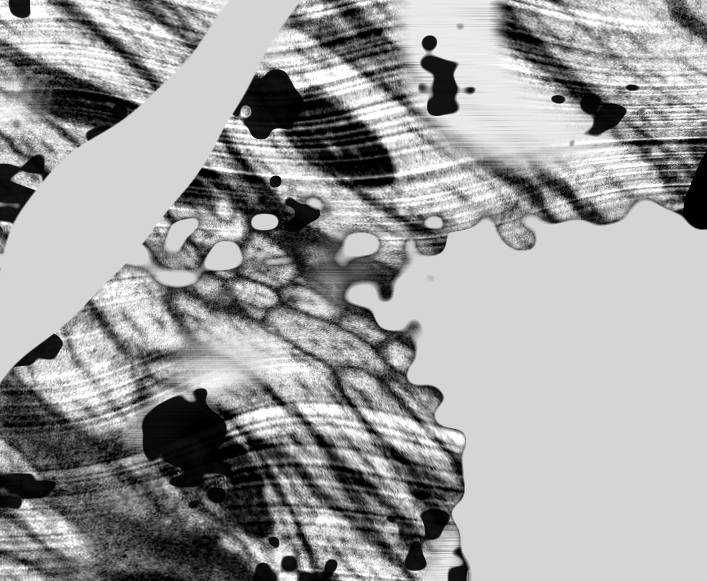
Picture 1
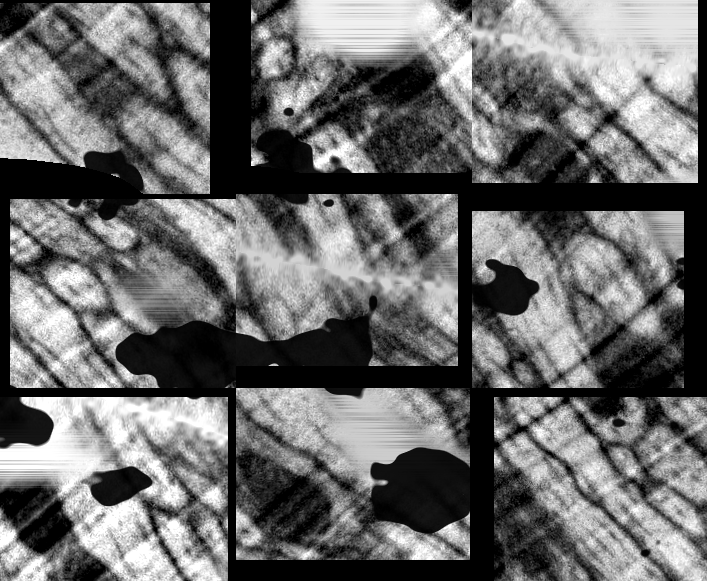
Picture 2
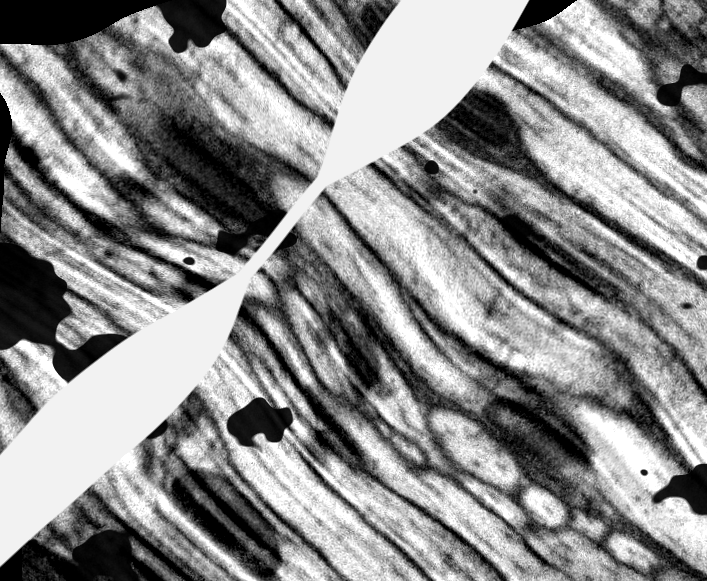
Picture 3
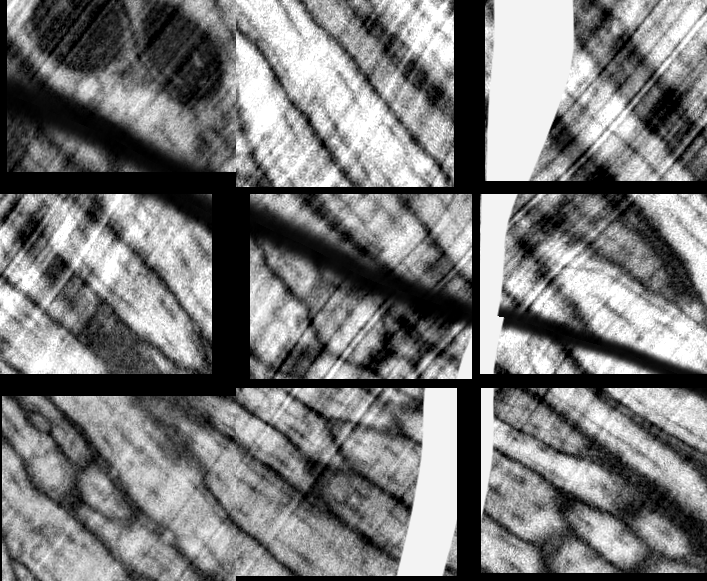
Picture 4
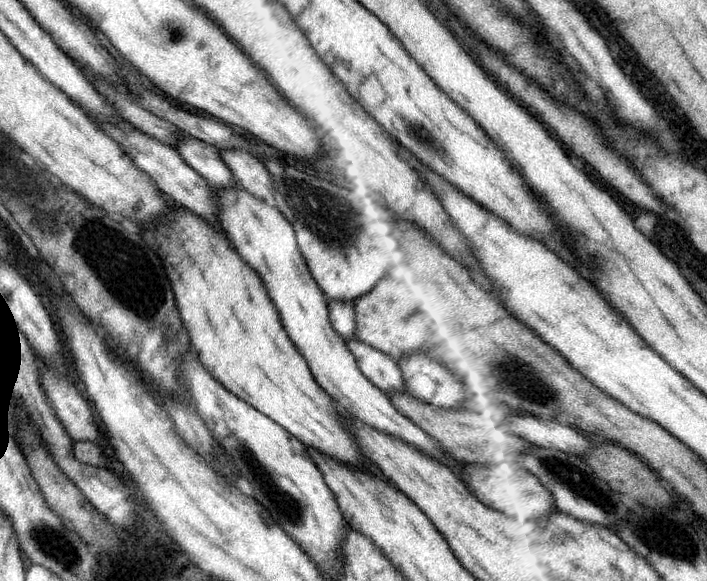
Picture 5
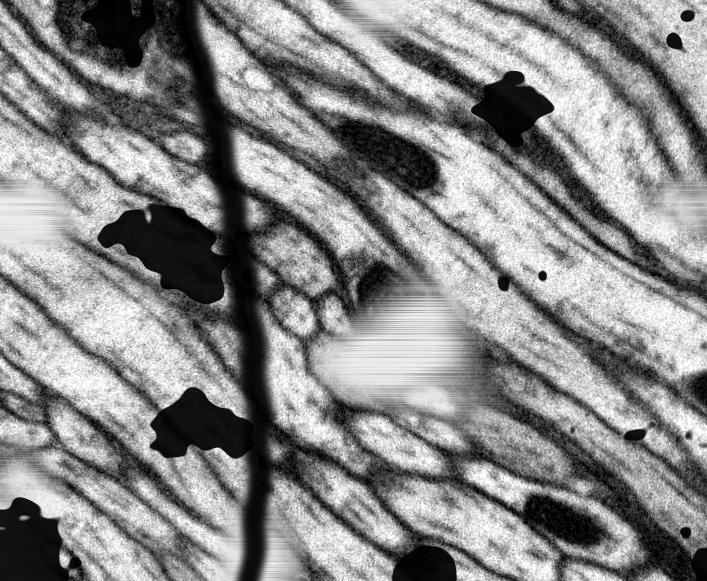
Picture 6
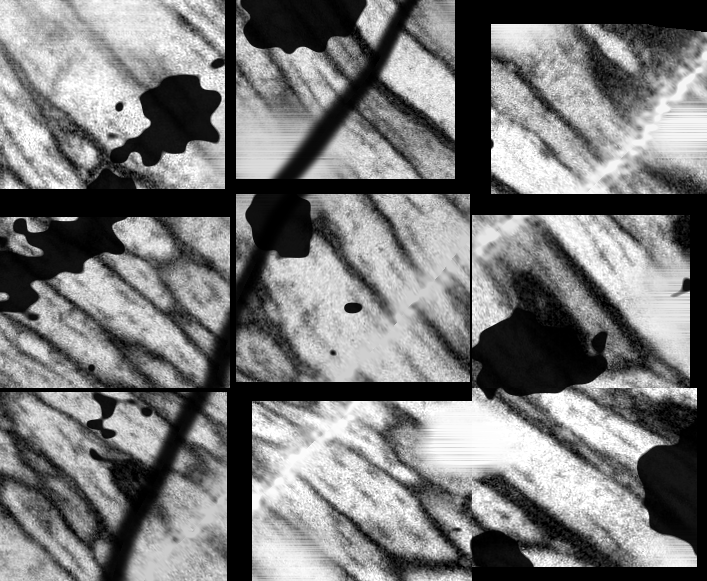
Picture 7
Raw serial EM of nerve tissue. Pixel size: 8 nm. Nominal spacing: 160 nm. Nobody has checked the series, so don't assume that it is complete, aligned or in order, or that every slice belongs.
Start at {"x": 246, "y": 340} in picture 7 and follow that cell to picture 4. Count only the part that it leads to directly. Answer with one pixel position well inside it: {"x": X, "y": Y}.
{"x": 348, "y": 324}

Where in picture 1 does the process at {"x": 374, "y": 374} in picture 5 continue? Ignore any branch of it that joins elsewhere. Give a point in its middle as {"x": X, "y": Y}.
{"x": 246, "y": 291}

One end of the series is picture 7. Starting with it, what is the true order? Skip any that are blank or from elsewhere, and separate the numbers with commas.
7, 4, 6, 1, 5, 2, 3

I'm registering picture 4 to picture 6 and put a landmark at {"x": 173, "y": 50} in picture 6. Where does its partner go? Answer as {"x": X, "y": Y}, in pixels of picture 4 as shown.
{"x": 143, "y": 57}

